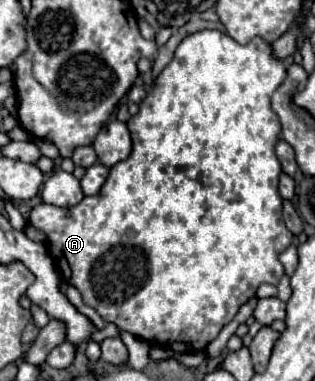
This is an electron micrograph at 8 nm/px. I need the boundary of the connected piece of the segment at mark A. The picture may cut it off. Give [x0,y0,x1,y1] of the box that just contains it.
[29,29,293,353]

